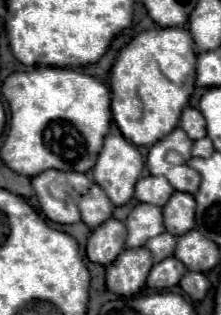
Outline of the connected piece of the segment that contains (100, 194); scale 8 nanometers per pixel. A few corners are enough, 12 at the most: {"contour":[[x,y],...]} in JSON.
{"contour":[[96,183],[78,197],[82,221],[96,229],[114,211]]}

